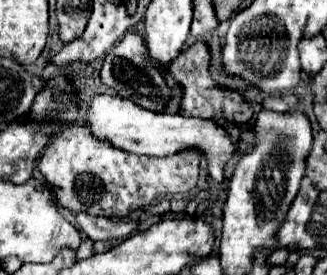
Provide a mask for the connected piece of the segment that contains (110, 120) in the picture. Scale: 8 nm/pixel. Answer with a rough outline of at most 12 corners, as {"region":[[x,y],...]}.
{"region":[[95,95],[85,127],[97,141],[165,157],[197,147],[223,181],[235,153],[217,121],[153,113]]}

